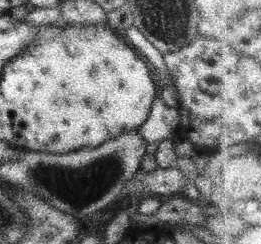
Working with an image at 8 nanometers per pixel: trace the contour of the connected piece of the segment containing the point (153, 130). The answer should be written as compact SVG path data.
M161 93L156 94L148 119L138 127L138 135L145 142L159 142L163 139L175 140L179 137L180 114L163 102Z

